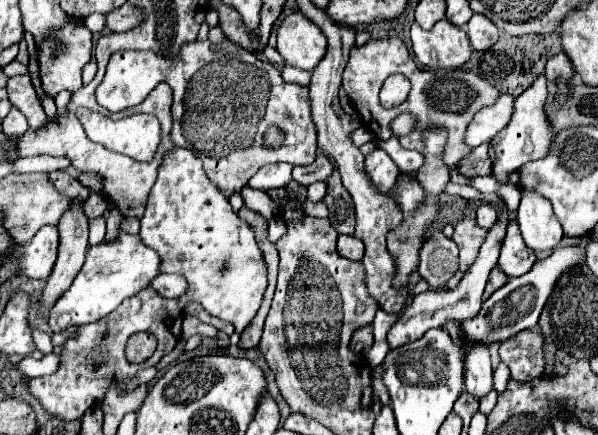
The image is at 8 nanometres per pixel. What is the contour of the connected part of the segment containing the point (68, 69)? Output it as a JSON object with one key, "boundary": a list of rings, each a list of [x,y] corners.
{"boundary":[[[75,20],[65,22],[61,28],[53,30],[43,42],[37,44],[37,62],[39,62],[39,76],[41,76],[41,88],[45,96],[55,98],[61,90],[69,90],[71,94],[79,90],[81,84],[81,70],[91,60],[93,52],[93,34],[83,24],[77,26]]]}

